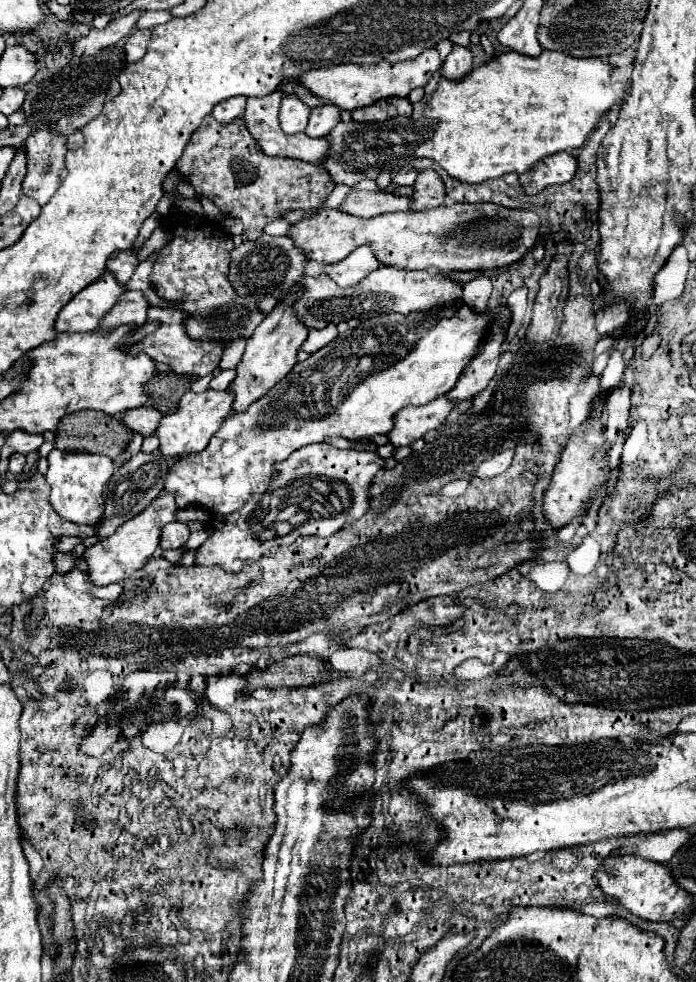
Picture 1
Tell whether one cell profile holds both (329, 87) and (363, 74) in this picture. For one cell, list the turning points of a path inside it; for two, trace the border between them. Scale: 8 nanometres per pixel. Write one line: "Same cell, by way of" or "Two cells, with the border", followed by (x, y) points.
Same cell, by way of (329, 80)

